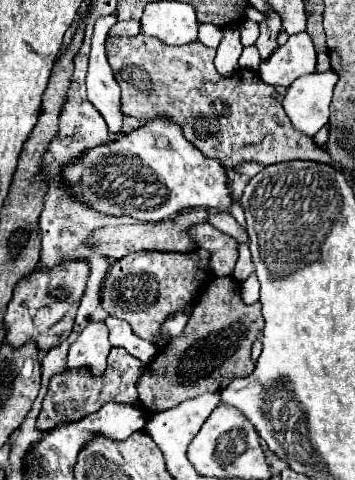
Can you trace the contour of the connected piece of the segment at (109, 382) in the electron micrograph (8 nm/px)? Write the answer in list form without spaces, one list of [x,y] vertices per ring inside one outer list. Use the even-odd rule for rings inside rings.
[[[113,348],[107,360],[107,370],[103,376],[87,376],[87,370],[65,370],[63,374],[57,374],[51,378],[49,392],[43,400],[43,408],[37,420],[37,428],[41,432],[53,430],[61,422],[77,422],[85,418],[87,414],[99,410],[107,402],[117,402],[117,404],[133,404],[137,400],[137,380],[143,374],[145,364],[137,358],[133,358],[125,348]]]

